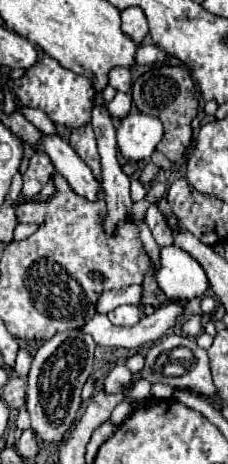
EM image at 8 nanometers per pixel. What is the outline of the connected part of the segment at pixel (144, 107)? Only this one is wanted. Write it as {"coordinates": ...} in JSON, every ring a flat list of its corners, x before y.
{"coordinates":[[180,65,152,67,144,75,140,75,136,79,136,83,132,85,132,99,134,99,136,107,142,113,154,115,154,117,158,117,162,121,164,137,162,137,162,141,160,141,160,145,156,149,162,151,172,165,180,165,184,161,186,151,188,151,190,141,192,141,190,123,198,115,196,87,194,87,194,81,190,77,190,73]]}

